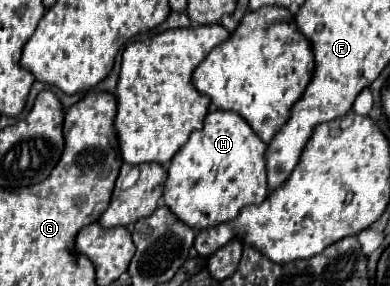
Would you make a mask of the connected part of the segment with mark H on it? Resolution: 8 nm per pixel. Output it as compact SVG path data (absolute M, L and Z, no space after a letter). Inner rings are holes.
M211 110L203 128L195 130L171 160L163 190L165 204L181 222L197 230L237 218L241 208L267 198L265 150L267 144L239 114Z

